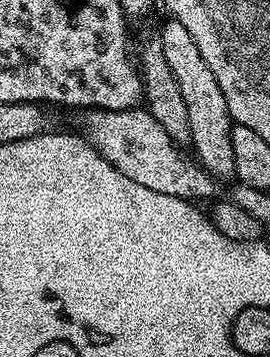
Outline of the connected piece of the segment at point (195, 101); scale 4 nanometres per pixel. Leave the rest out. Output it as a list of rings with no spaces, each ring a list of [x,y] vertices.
[[[169,20],[166,23],[159,31],[159,37],[163,44],[163,56],[175,80],[179,80],[179,92],[183,92],[183,100],[187,103],[187,124],[191,124],[189,142],[194,150],[192,153],[200,169],[206,170],[215,180],[232,179],[235,175],[235,155],[231,148],[231,132],[235,123],[227,112],[227,100],[223,100],[223,92],[207,60],[203,60],[199,53],[191,32],[187,32],[187,28],[178,22]]]

